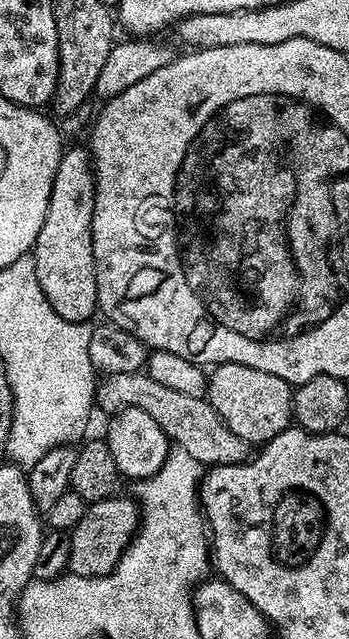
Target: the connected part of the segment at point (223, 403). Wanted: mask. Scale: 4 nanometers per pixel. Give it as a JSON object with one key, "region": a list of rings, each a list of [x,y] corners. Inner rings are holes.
{"region":[[[223,363],[207,377],[209,405],[223,419],[223,423],[239,435],[239,439],[250,443],[270,441],[284,429],[290,428],[293,421],[293,391],[294,386],[279,379],[279,375],[271,375],[243,363]]]}

